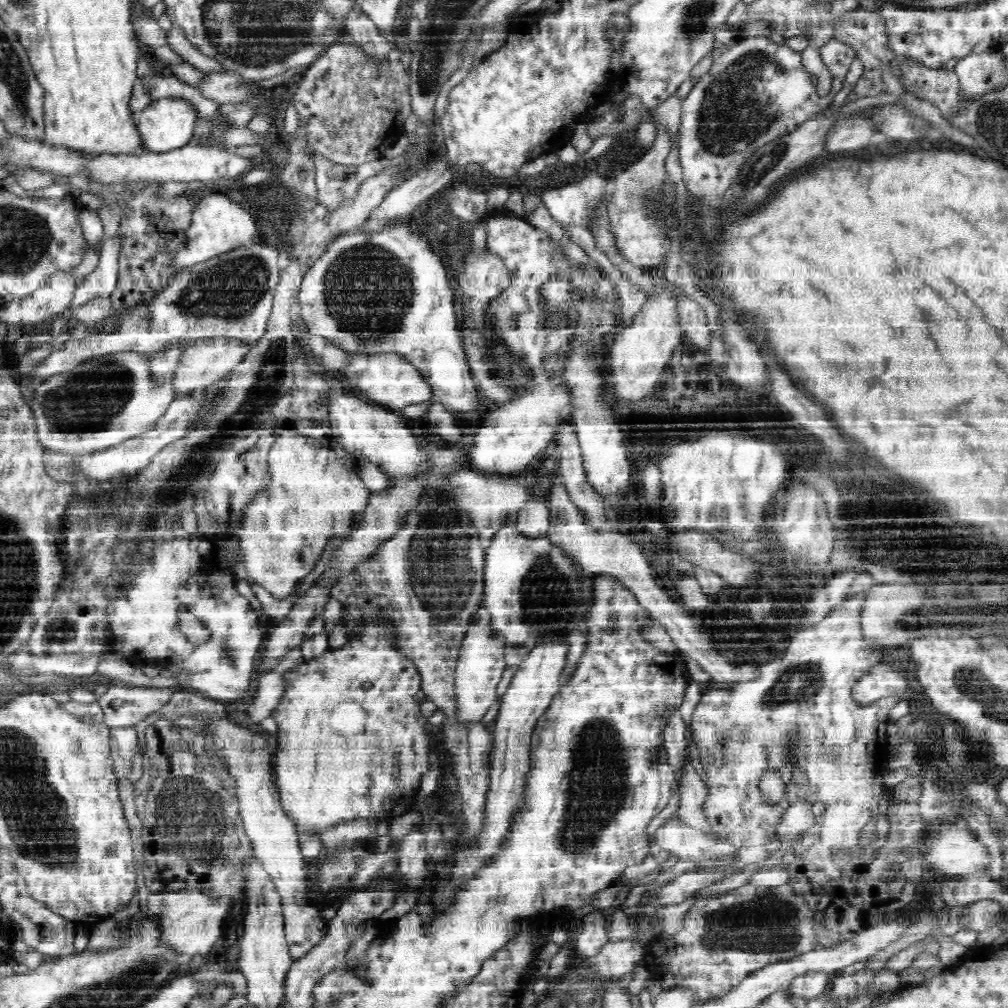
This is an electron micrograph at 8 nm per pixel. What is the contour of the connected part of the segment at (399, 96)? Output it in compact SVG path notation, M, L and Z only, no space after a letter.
M342 39L330 44L306 69L293 104L309 149L336 163L360 164L383 157L384 150L405 134L411 94L403 78L407 72L397 60L385 66L385 78L378 81L372 77L376 66Z

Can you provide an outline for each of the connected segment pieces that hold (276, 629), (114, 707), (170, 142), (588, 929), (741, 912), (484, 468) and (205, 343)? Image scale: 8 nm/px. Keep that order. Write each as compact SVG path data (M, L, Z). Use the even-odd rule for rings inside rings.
M314 584L304 596L300 596L290 614L279 625L272 625L272 632L266 636L259 656L256 658L255 671L256 678L260 681L262 674L276 670L282 660L300 647L302 634L306 632L306 626L310 618L318 612L323 612L328 591L322 591L320 584Z
M116 684L97 696L97 703L101 706L103 715L101 722L108 728L134 727L135 724L149 720L157 715L157 710L172 694L172 688L146 688L130 685Z
M136 85L128 100L128 113L134 116L137 135L140 136L140 148L144 151L164 152L188 144L196 132L195 113L192 107L180 100L163 99L150 101L148 93Z
M595 910L583 918L584 926L582 932L577 935L577 941L573 948L575 960L596 956L609 941L606 931L609 921L601 911Z
M746 883L721 896L695 900L682 915L681 929L671 935L655 933L643 947L644 968L650 972L649 978L664 982L662 976L672 978L672 986L677 991L686 990L692 1000L706 1000L720 996L735 987L749 972L765 964L788 960L796 955L816 949L812 930L811 912L804 902L794 896L786 884L767 887L762 884Z
M546 380L536 384L514 403L499 406L488 413L486 422L479 426L474 434L474 442L466 451L472 470L496 478L512 478L523 474L524 468L540 456L551 442L557 414L564 407L567 407L564 388L556 384L555 380Z
M200 339L181 348L177 356L174 372L171 374L170 384L175 399L183 398L189 392L203 389L207 384L222 378L225 374L233 372L239 360L244 358L248 348L240 339Z

